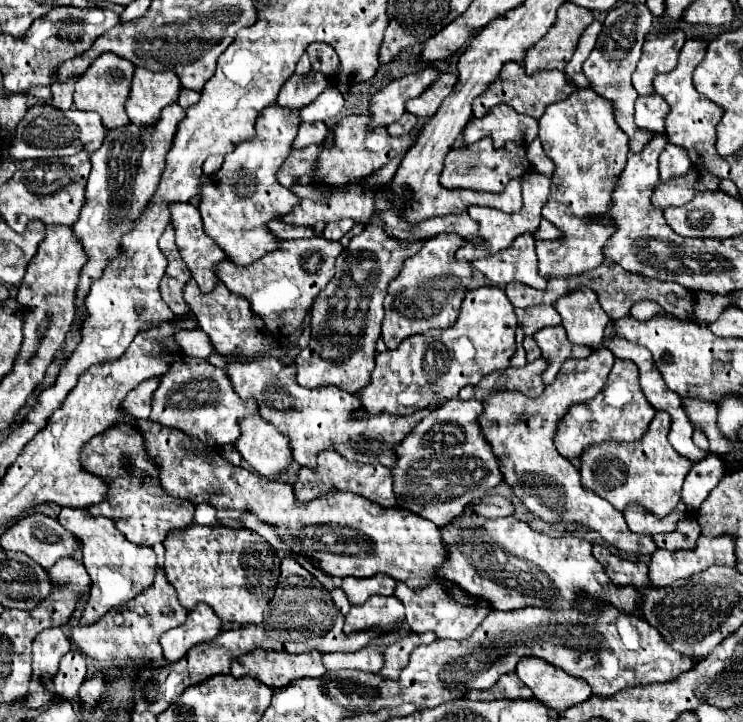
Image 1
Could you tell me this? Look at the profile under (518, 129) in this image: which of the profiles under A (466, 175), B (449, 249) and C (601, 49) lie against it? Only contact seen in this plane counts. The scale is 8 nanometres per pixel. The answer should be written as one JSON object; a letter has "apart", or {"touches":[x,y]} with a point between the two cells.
{"A":{"touches":[494,144]},"B":"apart","C":"apart"}

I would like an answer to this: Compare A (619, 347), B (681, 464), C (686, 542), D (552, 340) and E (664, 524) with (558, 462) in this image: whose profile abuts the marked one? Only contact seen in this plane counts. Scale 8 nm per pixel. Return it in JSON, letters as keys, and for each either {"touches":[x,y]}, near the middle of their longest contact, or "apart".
{"A":{"touches":[610,352]},"B":{"touches":[597,493]},"C":{"touches":[654,542]},"D":{"touches":[567,359]},"E":{"touches":[633,531]}}

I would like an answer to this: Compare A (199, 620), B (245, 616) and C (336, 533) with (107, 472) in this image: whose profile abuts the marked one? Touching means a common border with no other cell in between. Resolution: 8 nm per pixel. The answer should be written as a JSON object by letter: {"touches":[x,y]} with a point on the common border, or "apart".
{"A":"apart","B":{"touches":[176,529]},"C":{"touches":[157,470]}}

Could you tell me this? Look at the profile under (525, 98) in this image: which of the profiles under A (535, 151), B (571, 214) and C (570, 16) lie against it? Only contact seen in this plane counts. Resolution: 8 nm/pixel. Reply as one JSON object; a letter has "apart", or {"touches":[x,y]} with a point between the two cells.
{"A":"apart","B":{"touches":[554,102]},"C":{"touches":[539,69]}}

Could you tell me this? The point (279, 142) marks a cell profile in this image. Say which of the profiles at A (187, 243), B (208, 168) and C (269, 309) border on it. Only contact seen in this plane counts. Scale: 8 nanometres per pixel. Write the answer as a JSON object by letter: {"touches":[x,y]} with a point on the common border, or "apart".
{"A":{"touches":[209,235]},"B":{"touches":[219,167]},"C":{"touches":[253,261]}}

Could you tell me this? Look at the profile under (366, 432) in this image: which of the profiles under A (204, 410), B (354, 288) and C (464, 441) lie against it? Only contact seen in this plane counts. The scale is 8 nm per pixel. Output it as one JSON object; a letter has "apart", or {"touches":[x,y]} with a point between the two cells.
{"A":{"touches":[240,395]},"B":{"touches":[320,386]},"C":{"touches":[402,439]}}

